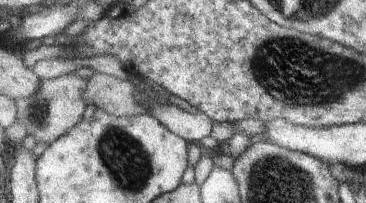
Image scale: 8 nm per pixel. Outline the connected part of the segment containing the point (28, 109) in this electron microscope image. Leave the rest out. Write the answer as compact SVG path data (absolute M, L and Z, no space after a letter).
M63 75L58 79L42 79L40 86L26 104L22 98L16 99L18 120L31 134L36 142L44 142L48 146L57 142L73 130L89 113L89 106L84 99L87 80L75 75Z

